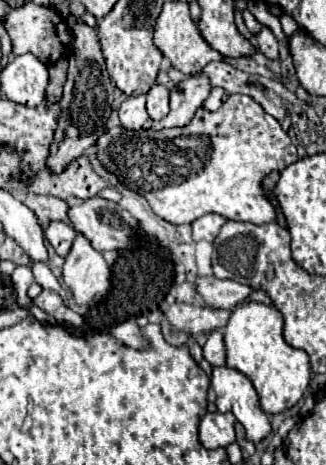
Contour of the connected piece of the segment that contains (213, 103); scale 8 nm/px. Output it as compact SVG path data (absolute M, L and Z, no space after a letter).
M212 88L212 90L210 90L210 96L204 100L202 108L210 110L210 112L216 112L216 110L222 106L222 94L224 94L222 88Z

